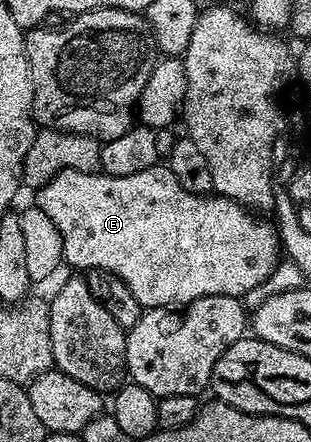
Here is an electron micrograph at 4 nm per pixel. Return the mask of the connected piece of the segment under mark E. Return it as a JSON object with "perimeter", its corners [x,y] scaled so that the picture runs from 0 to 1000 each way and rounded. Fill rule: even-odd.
{"perimeter":[[[492,378],[469,387],[444,387],[444,396],[379,396],[376,400],[331,387],[280,391],[215,382],[174,396],[174,405],[161,405],[161,414],[148,414],[138,428],[125,430],[122,446],[129,446],[125,473],[148,477],[148,486],[161,486],[174,514],[186,514],[186,523],[199,532],[203,597],[209,602],[235,600],[244,606],[235,611],[244,613],[325,609],[379,622],[379,631],[392,631],[392,640],[405,640],[405,649],[418,649],[418,667],[431,667],[431,676],[444,676],[450,697],[463,704],[608,690],[624,676],[650,676],[675,667],[781,674],[807,654],[842,643],[907,588],[907,548],[878,511],[871,518],[855,502],[833,500],[823,493],[833,489],[820,480],[788,473],[759,455],[704,441],[646,441],[598,432],[585,423],[585,414],[572,414],[572,405],[559,405],[559,396],[537,378]]]}

